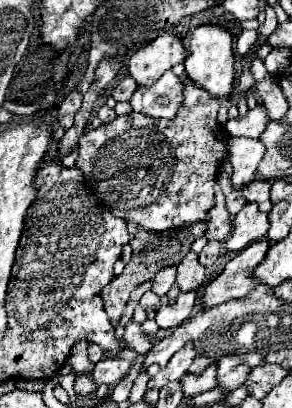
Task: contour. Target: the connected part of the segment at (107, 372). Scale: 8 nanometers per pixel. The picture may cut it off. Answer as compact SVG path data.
M100 360L94 370L92 370L92 380L100 386L100 384L108 384L108 386L116 386L118 382L124 380L124 376L128 374L132 362L126 360Z

